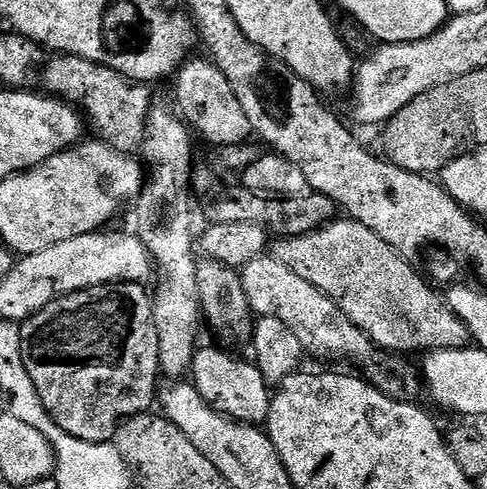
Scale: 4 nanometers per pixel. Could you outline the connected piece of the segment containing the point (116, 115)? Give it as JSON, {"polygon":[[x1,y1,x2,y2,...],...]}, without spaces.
{"polygon":[[72,54,51,56,47,71,43,74,42,89,48,95,70,102,81,111,86,125,96,139,107,142,115,150,126,154,138,151,143,144,143,133,147,127,147,114,151,111,150,85,134,82,132,78,121,76,113,68,105,68,96,62,78,58]]}

